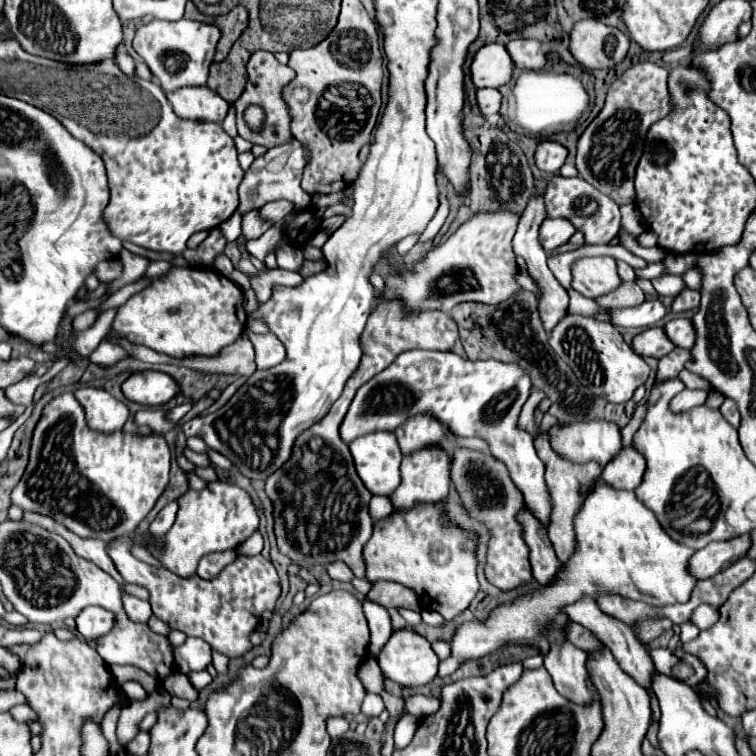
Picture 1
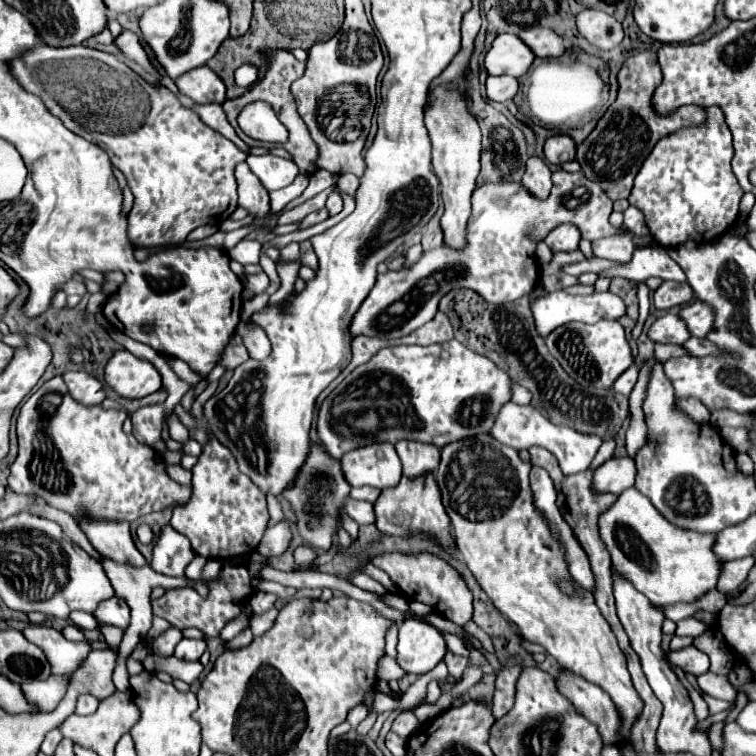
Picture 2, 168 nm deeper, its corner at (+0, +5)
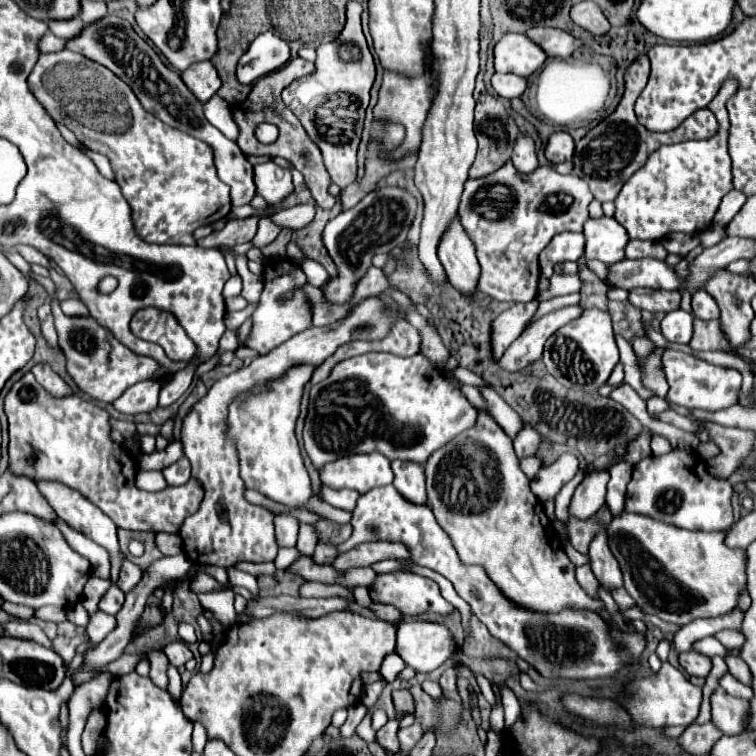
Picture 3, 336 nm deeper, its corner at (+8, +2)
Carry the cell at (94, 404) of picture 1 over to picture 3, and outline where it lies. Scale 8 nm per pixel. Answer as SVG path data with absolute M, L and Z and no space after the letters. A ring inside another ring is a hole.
M35 364L35 366L31 368L31 372L33 372L35 380L37 380L49 394L53 394L53 396L57 396L57 398L73 394L71 388L63 382L63 378L59 378L59 376L51 370L49 364Z

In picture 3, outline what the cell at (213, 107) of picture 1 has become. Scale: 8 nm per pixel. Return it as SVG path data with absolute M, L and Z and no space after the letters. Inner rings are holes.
M197 62L189 66L181 72L181 78L189 90L201 98L201 102L207 102L221 88L221 78L217 76L217 70L211 66L211 62Z

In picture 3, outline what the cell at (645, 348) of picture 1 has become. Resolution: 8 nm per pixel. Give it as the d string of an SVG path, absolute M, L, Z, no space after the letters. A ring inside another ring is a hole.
M681 308L673 310L663 318L661 332L669 342L687 344L693 336L693 316Z

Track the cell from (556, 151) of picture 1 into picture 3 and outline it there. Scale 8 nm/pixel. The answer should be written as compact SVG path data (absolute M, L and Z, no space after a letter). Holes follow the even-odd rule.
M557 130L557 132L551 134L551 138L549 138L549 142L547 142L545 156L547 156L549 162L559 164L559 162L571 160L571 158L573 158L573 150L575 150L573 138L571 138L567 132Z

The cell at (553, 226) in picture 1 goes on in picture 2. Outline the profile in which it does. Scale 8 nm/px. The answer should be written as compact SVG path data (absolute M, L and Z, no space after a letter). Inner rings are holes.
M561 223L561 227L555 227L553 231L549 231L549 235L545 237L545 243L551 247L553 253L557 253L557 251L577 249L579 239L581 239L581 233L577 227L569 223Z

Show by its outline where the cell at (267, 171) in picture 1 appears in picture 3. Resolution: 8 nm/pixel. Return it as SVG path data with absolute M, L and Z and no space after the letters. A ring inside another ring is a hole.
M265 162L255 166L257 194L261 194L267 204L279 204L293 192L291 172L279 168L275 162Z

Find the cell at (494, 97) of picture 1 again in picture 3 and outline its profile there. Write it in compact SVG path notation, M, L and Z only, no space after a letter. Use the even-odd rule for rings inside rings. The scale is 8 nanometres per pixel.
M495 74L493 80L493 90L503 96L503 98L515 98L515 96L521 96L527 88L527 78L523 76L517 76L517 74Z

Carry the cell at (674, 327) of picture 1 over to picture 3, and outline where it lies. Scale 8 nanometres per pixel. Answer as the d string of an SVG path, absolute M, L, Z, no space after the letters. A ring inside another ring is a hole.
M697 290L693 292L693 314L697 318L703 318L703 320L715 320L719 318L719 306L715 302L715 298L711 294L707 294L705 290Z

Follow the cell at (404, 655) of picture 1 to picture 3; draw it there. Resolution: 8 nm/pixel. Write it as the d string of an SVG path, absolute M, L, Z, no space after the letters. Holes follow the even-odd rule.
M409 620L397 628L397 654L417 672L439 668L457 648L451 630L441 622Z

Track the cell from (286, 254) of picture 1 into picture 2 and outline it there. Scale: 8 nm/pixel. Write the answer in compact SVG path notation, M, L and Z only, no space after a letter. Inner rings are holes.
M279 259L277 261L277 273L279 273L279 279L281 279L281 287L279 287L277 293L271 295L267 307L276 305L277 301L281 301L281 299L285 299L287 295L293 293L293 283L297 279L299 267L301 267L299 259L295 259L295 261L283 261L283 259Z

